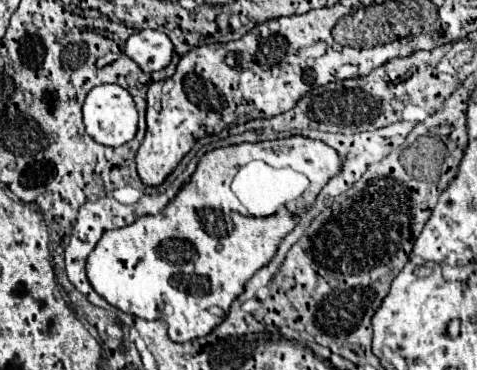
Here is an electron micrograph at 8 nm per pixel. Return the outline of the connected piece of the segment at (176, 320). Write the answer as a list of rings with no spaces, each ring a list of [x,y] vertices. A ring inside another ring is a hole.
[[[300,135],[288,139],[276,139],[276,141],[242,143],[242,145],[214,149],[200,159],[192,179],[178,191],[178,195],[168,203],[168,207],[162,213],[140,217],[132,225],[104,233],[104,237],[98,241],[86,263],[90,285],[112,307],[124,313],[142,317],[146,321],[154,321],[154,319],[166,321],[168,335],[176,343],[186,343],[196,337],[206,337],[214,327],[218,327],[226,319],[226,311],[230,309],[232,301],[238,295],[242,295],[248,279],[258,269],[262,269],[272,261],[282,239],[296,227],[294,215],[310,209],[316,201],[316,195],[334,175],[338,175],[338,171],[342,171],[342,159],[330,145]],[[254,159],[262,159],[272,167],[292,167],[294,171],[300,171],[310,179],[310,189],[294,203],[296,209],[280,211],[266,219],[256,219],[246,211],[246,207],[232,193],[230,183],[236,171]]]

